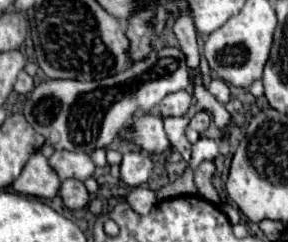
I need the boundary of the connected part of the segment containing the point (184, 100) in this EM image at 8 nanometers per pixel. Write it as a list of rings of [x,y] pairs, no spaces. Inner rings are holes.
[[[177,91],[177,93],[171,93],[167,95],[161,105],[159,105],[159,111],[163,117],[181,117],[187,113],[189,105],[193,103],[193,97],[187,93],[187,91]]]

